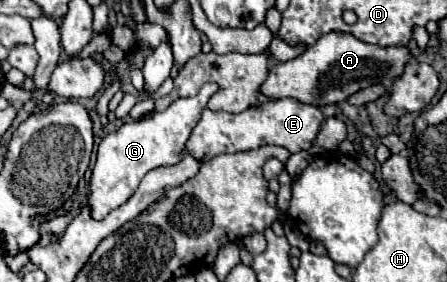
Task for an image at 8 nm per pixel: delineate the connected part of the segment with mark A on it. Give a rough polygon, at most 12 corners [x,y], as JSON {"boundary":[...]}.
{"boundary":[[329,32],[261,94],[325,106],[395,80],[407,46]]}

